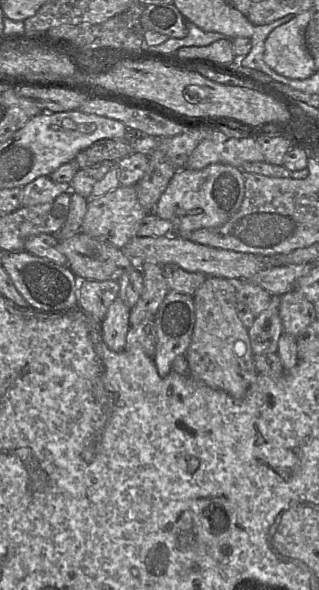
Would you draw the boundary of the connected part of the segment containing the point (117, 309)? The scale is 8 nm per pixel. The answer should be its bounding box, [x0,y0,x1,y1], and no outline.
[101,297,131,352]

